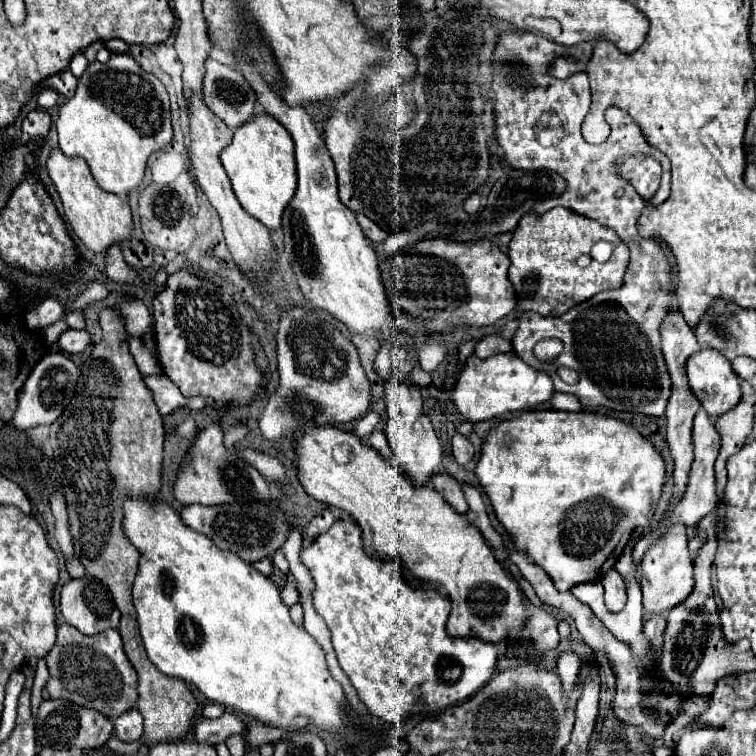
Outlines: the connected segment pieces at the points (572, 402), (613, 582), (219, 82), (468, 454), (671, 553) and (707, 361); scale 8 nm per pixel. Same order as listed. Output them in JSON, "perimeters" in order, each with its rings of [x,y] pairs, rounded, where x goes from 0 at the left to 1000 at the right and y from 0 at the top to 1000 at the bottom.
{"perimeters":[[[[743,519],[733,521],[733,526],[730,526],[730,540],[746,542],[746,545],[765,545],[765,542],[770,542],[767,529],[762,529],[762,524],[757,524],[757,521],[743,521]]],[[[810,751],[795,766],[799,776],[800,800],[804,810],[817,810],[825,804],[828,796],[828,778],[820,759]]],[[[272,79],[272,101],[267,111],[267,127],[272,140],[294,159],[304,172],[317,169],[336,153],[339,124],[331,111],[310,90],[286,79]]],[[[601,577],[598,579],[598,601],[608,614],[616,614],[627,606],[627,593],[619,590],[619,579],[611,577]]],[[[892,693],[889,698],[881,698],[878,706],[854,728],[849,738],[849,786],[852,786],[852,807],[854,810],[881,810],[897,799],[902,799],[918,778],[918,741],[910,730],[910,709],[905,693]]],[[[926,463],[907,481],[913,513],[923,524],[937,550],[950,553],[979,532],[979,500],[952,466]]]]}

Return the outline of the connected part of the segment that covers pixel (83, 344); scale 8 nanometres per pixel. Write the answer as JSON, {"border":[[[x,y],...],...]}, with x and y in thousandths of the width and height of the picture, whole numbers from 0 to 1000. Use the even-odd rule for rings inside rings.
{"border":[[[87,437],[79,444],[77,458],[90,468],[111,468],[119,463],[122,450],[119,450],[119,442],[114,437]]]}

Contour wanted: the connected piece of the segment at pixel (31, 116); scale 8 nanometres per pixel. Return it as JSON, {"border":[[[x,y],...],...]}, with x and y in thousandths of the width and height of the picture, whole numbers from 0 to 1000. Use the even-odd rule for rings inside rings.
{"border":[[[45,146],[45,148],[37,148],[34,156],[29,159],[29,183],[26,188],[29,190],[37,190],[40,185],[45,183],[53,183],[58,185],[63,180],[63,172],[66,172],[66,151],[58,148],[58,146]]]}

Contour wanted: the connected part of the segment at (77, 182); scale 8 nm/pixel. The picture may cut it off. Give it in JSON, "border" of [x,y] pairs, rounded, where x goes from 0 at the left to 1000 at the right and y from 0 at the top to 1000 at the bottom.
{"border":[[[71,196],[63,206],[61,222],[79,257],[79,265],[85,270],[85,283],[90,294],[95,296],[95,304],[122,333],[140,333],[143,325],[159,323],[161,317],[172,315],[172,307],[175,307],[172,272],[159,259],[148,254],[138,254],[124,241],[116,225],[116,217],[106,206],[93,209],[85,201],[79,201],[79,196]]]}

